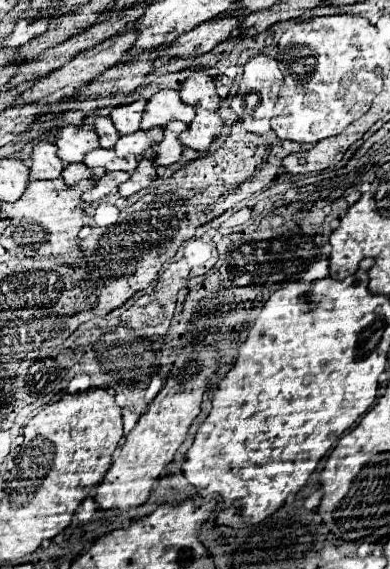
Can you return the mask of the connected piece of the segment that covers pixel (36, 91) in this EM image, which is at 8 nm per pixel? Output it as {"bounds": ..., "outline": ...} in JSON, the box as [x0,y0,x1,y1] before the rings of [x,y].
{"bounds":[16,28,138,105],"outline":[[[126,28],[124,34],[116,34],[116,36],[108,38],[108,40],[104,40],[104,42],[100,42],[100,44],[96,44],[96,46],[84,50],[84,52],[80,52],[76,58],[72,58],[70,62],[66,62],[60,70],[50,72],[38,84],[26,90],[20,96],[20,99],[16,100],[16,104],[23,105],[49,97],[51,97],[51,103],[54,103],[76,95],[77,90],[82,85],[88,84],[98,78],[110,66],[116,66],[122,60],[122,56],[126,54],[126,50],[130,50],[130,46],[134,46],[134,38],[138,38],[138,34],[134,34],[134,30],[130,30],[130,28]]]}

